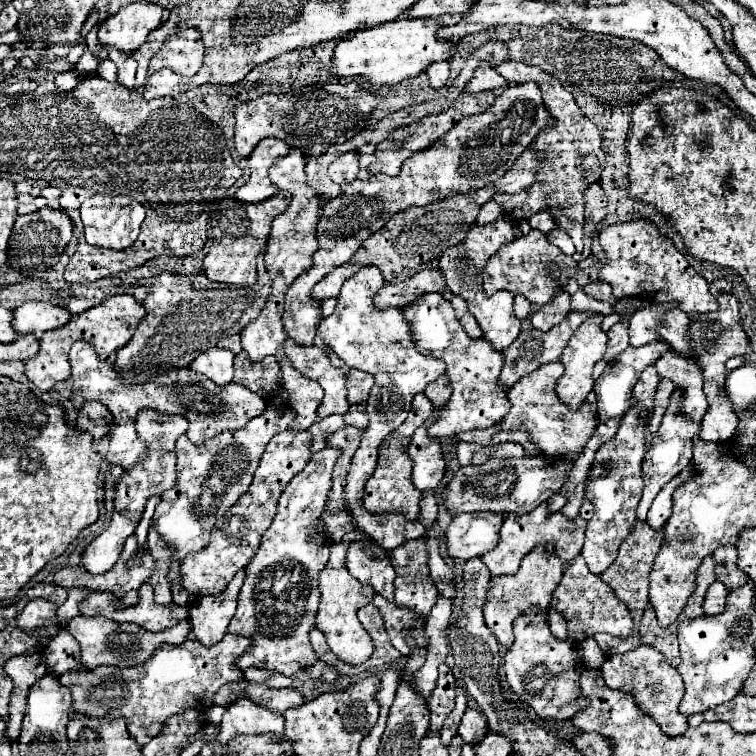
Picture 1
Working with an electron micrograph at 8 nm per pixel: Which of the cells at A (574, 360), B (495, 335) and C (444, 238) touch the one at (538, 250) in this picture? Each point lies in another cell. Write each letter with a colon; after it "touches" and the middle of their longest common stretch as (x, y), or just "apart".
A: apart
B: touches (484, 268)
C: apart

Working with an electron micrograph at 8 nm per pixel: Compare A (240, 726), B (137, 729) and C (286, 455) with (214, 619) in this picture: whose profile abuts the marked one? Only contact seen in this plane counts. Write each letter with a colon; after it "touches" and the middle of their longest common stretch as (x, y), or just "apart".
A: apart
B: touches (208, 646)
C: touches (223, 590)

